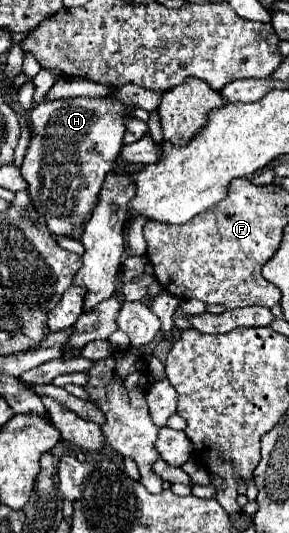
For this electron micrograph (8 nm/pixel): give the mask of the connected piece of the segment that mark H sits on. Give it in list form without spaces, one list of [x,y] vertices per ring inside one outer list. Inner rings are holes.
[[[62,98],[54,102],[42,102],[32,110],[32,138],[20,172],[28,182],[32,204],[38,214],[44,216],[50,232],[80,238],[84,224],[90,220],[92,208],[98,202],[102,182],[114,168],[114,160],[118,158],[118,152],[122,148],[126,120],[134,116],[134,110],[136,106],[122,104],[116,98]]]

